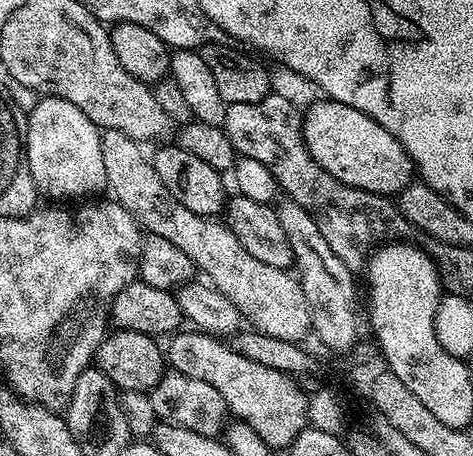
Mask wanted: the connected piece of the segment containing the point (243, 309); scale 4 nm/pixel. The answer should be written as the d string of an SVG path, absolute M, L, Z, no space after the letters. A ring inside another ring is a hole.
M107 130L101 135L100 145L102 146L102 166L106 166L107 191L114 197L116 203L121 204L127 212L136 219L145 233L166 238L166 242L174 242L186 258L190 258L201 273L205 272L207 283L211 284L226 296L238 308L241 317L248 320L255 331L262 334L270 334L274 338L283 340L303 341L303 336L309 335L312 328L312 310L308 307L308 299L304 293L303 283L291 275L291 271L274 266L266 266L266 262L258 262L254 254L246 251L246 246L238 242L236 235L228 229L227 223L216 218L199 216L194 210L186 210L186 206L180 200L179 195L173 192L169 185L158 178L156 164L151 159L144 157L144 152L139 143L131 140L122 130Z

